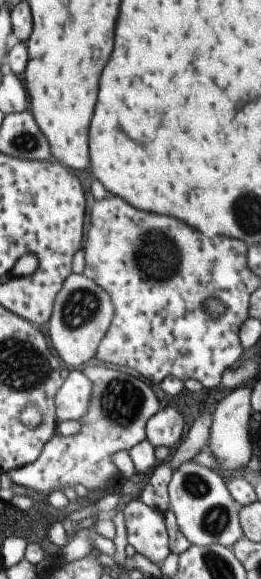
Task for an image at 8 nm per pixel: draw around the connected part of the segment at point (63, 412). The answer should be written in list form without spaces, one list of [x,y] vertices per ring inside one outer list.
[[[70,370],[54,396],[56,423],[80,420],[87,412],[92,382],[79,370]]]

